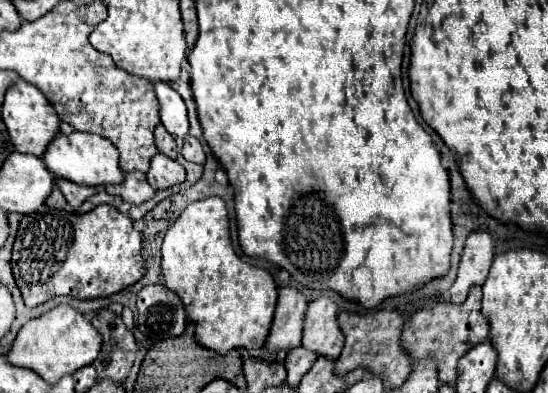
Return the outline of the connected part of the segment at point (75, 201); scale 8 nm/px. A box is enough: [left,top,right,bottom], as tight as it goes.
[54,176,96,210]

